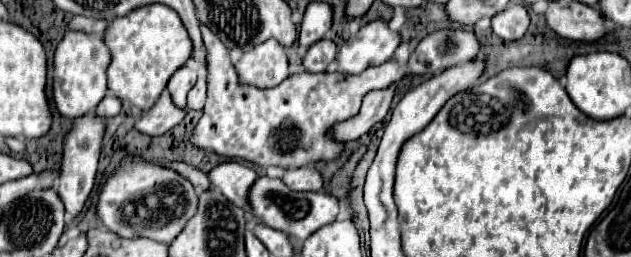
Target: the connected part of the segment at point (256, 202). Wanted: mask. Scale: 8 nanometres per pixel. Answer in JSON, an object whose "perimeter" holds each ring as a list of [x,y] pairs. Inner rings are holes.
{"perimeter":[[[261,175],[253,183],[253,189],[249,189],[249,195],[247,195],[247,203],[249,203],[249,213],[245,215],[247,221],[251,221],[253,225],[267,225],[267,227],[285,231],[287,235],[299,241],[305,241],[323,225],[333,223],[339,213],[339,203],[329,193],[297,193],[285,187],[281,179],[273,179],[267,175]]]}

